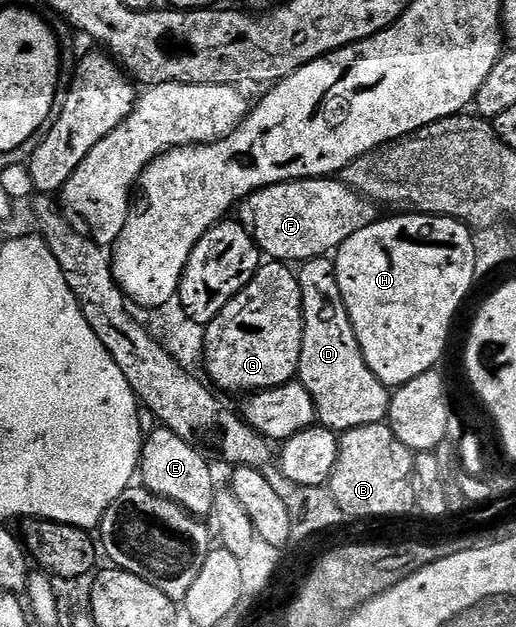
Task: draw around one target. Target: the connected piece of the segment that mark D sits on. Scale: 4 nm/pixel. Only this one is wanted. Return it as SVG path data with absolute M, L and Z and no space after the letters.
M328 257L307 260L299 268L298 278L300 307L304 310L298 381L314 401L319 426L343 433L362 425L385 422L390 391L378 377L374 377L362 357L358 337L338 289L333 260Z

